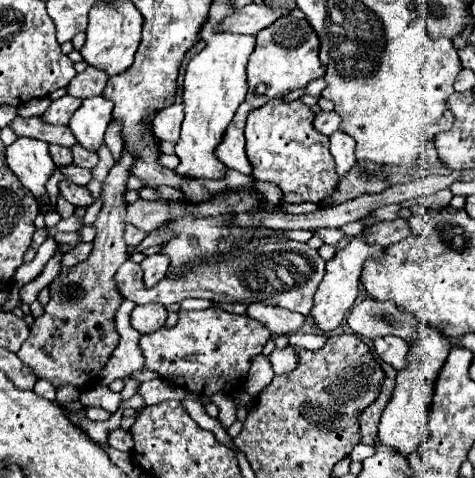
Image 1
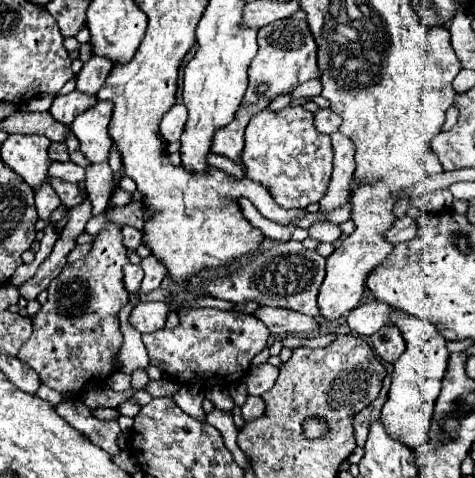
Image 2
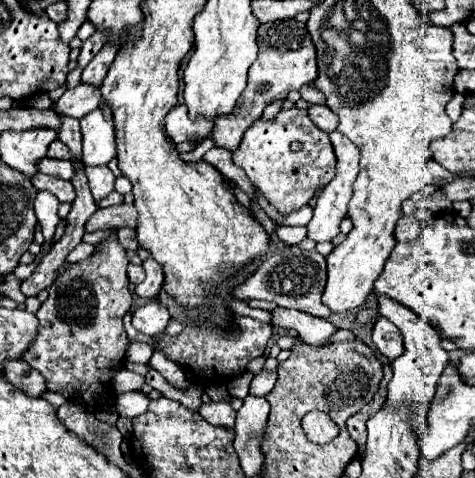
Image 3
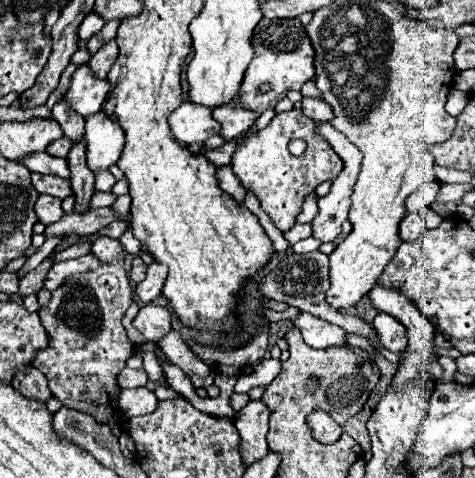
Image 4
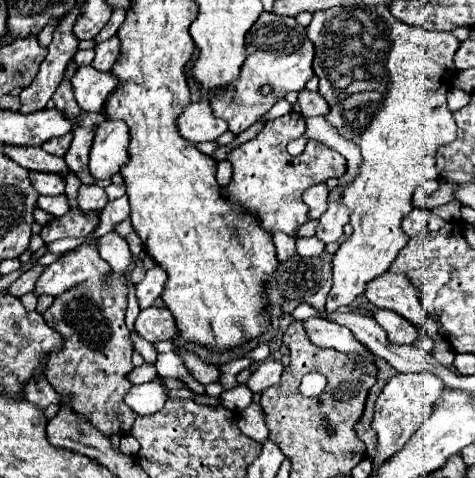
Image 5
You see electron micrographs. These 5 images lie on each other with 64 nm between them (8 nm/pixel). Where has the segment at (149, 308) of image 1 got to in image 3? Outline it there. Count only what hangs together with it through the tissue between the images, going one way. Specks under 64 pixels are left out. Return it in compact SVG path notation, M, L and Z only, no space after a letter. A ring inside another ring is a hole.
M154 300L140 306L132 314L132 326L148 336L162 334L166 330L168 322L170 322L170 314L168 314L166 306L160 302L154 302Z

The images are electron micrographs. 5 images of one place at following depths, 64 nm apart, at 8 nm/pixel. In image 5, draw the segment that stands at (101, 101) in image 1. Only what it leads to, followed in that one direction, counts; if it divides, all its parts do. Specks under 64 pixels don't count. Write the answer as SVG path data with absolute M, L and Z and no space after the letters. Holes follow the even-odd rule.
M104 120L96 128L96 136L90 150L90 174L96 180L110 180L128 164L130 132L120 120Z

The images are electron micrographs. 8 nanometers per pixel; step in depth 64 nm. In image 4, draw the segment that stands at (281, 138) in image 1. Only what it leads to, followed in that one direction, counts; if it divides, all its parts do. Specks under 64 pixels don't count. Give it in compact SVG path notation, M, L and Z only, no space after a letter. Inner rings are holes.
M294 108L290 112L276 114L264 130L246 138L232 154L232 170L242 188L246 192L254 192L254 196L260 200L262 210L282 232L288 232L296 224L296 216L302 212L304 198L316 190L318 184L334 180L344 168L340 156L336 156L336 152L332 152L332 146L324 138L316 136L312 128L314 122ZM292 138L306 140L308 146L302 156L292 156L288 152L288 142Z

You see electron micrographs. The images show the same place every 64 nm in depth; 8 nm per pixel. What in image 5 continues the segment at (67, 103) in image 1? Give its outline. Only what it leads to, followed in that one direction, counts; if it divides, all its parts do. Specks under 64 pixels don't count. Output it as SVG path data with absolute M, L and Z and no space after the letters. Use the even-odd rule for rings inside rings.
M80 66L72 78L72 86L80 110L100 112L112 90L118 86L118 78L112 72L100 72L94 66Z

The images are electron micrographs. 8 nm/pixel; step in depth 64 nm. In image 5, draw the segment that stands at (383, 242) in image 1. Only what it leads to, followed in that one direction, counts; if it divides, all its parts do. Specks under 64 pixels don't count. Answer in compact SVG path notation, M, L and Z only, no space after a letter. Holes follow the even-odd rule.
M414 208L404 220L402 220L402 230L408 236L416 236L424 226L426 226L426 218L428 218L428 210L424 208Z

